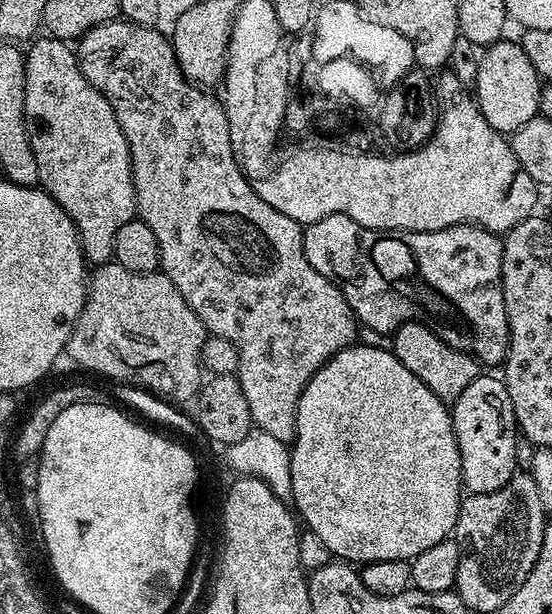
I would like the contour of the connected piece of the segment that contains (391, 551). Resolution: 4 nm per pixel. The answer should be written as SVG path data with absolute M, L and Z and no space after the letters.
M357 342L334 354L310 378L306 390L302 390L302 398L298 398L296 407L296 439L291 441L290 451L290 486L292 487L291 503L298 513L299 519L308 523L308 528L333 552L333 557L356 566L382 562L383 560L407 560L411 562L422 550L430 550L430 546L438 546L438 542L449 539L456 531L456 519L460 513L462 499L462 481L460 478L460 451L456 435L452 429L452 413L449 405L441 402L422 382L422 378L414 378L402 362L387 348L375 348L372 344Z

